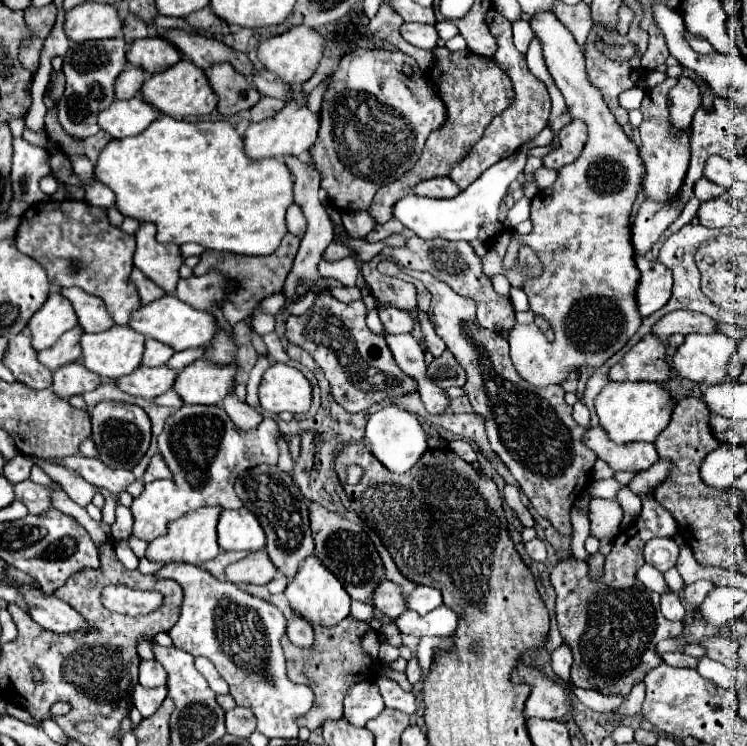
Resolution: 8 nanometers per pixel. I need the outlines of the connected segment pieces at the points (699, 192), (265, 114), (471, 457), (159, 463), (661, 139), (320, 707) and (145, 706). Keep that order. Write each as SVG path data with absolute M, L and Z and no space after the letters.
M699 178L697 184L693 186L693 192L701 202L705 202L705 200L711 200L715 196L721 196L725 190L723 190L723 186L711 184L711 180L707 180L707 178Z
M263 96L263 98L259 100L259 104L255 104L255 106L249 110L249 122L261 122L261 120L265 120L265 118L271 118L279 108L283 108L283 102L281 102L281 100Z
M457 440L450 442L449 449L466 462L472 463L477 460L477 453L468 441Z
M155 454L155 456L151 458L151 462L149 462L149 468L147 468L145 476L143 476L143 482L153 482L153 480L159 480L159 478L167 478L167 480L171 480L173 476L171 476L171 470L167 468L163 456Z
M665 78L661 84L657 84L655 88L647 90L643 102L641 102L641 114L643 114L643 122L639 126L639 134L641 134L641 158L645 164L645 182L643 182L643 190L647 192L647 196L651 196L653 200L665 202L669 200L679 186L683 184L687 166L689 166L689 140L691 140L691 128L675 128L671 124L669 118L669 104L667 104L667 94L669 90L677 84L677 78Z
M347 616L335 628L323 628L319 624L313 624L313 630L315 630L313 648L297 648L289 642L287 636L281 638L281 646L287 658L289 680L307 684L315 694L311 710L297 720L299 726L307 726L309 730L319 728L329 718L341 718L347 688L351 688L351 684L357 684L359 680L375 680L377 668L381 666L379 658L381 640L379 634L369 626L369 622L361 622L353 616Z
M141 684L133 686L133 702L143 718L151 716L159 708L165 696L167 696L167 686L157 686L157 688L143 688Z

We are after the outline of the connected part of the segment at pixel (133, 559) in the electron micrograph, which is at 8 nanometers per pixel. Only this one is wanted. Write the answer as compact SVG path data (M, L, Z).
M127 540L115 542L115 552L117 552L119 560L121 560L129 570L135 570L138 567L139 558L133 554L133 550L131 550L131 546L129 546Z

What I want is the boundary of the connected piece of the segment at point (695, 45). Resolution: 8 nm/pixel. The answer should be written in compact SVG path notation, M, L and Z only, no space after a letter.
M686 32L684 37L691 44L691 48L695 52L699 52L699 54L711 54L711 52L715 52L715 48L711 48L711 44L707 44L707 40L703 40L703 36L689 36L689 32Z

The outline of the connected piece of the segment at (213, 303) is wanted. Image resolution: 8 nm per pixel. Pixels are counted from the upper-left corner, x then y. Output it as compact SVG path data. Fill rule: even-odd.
M209 272L207 276L191 276L181 278L177 284L177 298L191 304L193 308L207 310L215 316L219 316L219 300L223 300L223 278L219 272Z

